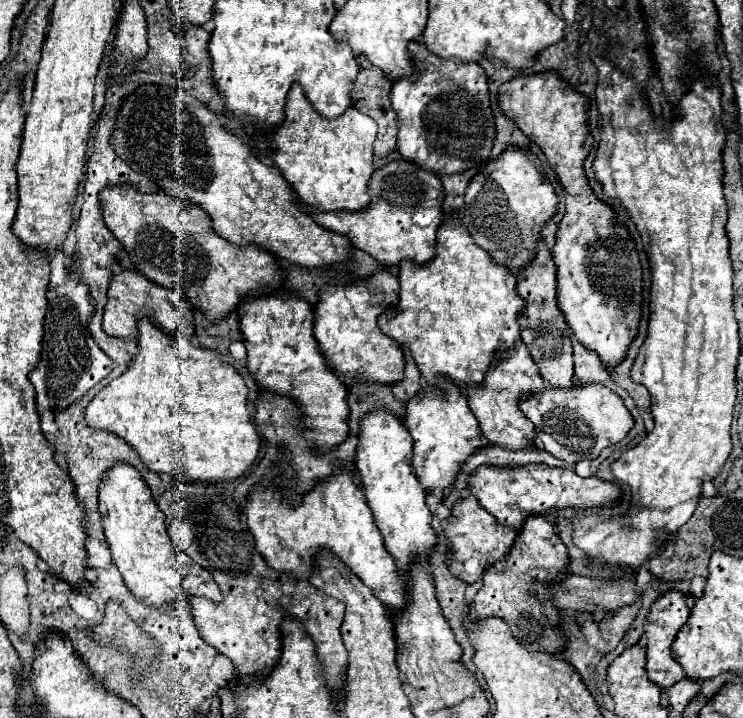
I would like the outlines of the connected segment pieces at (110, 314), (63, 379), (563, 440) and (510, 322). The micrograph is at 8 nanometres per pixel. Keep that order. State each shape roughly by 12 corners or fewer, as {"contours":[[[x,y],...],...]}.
{"contours":[[[120,271],[108,287],[102,327],[136,337],[136,317],[166,333],[192,337],[192,313],[180,297]],[[68,277],[46,311],[36,405],[66,409],[112,371]],[[602,383],[548,387],[518,405],[568,465],[634,427]],[[442,221],[406,259],[380,329],[438,373],[482,383],[520,339],[516,277]]]}

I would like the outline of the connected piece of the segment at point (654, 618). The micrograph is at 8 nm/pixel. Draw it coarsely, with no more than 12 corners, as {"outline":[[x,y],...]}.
{"outline":[[670,589],[644,621],[646,671],[662,689],[684,679],[672,659],[678,629],[690,609]]}

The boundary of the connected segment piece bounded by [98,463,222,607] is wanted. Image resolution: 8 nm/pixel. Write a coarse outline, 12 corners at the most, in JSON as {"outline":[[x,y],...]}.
{"outline":[[128,463],[100,485],[106,543],[146,605],[220,601]]}

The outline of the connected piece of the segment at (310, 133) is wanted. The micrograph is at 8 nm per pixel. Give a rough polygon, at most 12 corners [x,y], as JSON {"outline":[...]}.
{"outline":[[298,83],[284,121],[250,129],[318,211],[364,209],[374,119],[326,119]]}

